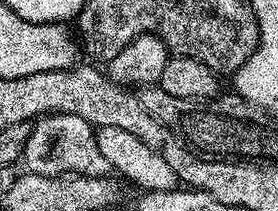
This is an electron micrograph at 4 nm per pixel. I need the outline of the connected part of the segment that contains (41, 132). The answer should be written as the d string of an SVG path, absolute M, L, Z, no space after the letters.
M50 113L33 126L23 154L24 168L30 173L60 177L62 173L82 173L88 177L103 177L110 166L97 146L94 126L74 113Z

